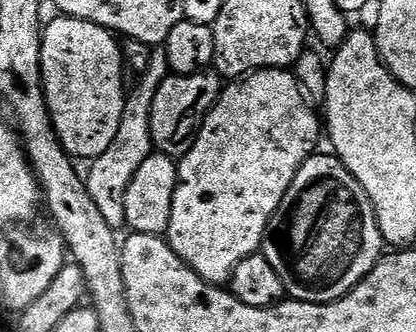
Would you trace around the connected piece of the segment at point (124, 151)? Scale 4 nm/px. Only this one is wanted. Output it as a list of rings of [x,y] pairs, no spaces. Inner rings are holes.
[[[156,46],[151,49],[148,70],[141,73],[134,89],[127,93],[123,101],[120,129],[117,130],[113,145],[91,161],[89,172],[86,172],[86,185],[92,197],[92,202],[99,207],[104,222],[115,230],[123,229],[126,225],[125,195],[128,192],[132,177],[140,165],[154,151],[151,138],[151,112],[159,86],[170,74],[167,66],[165,47]]]

